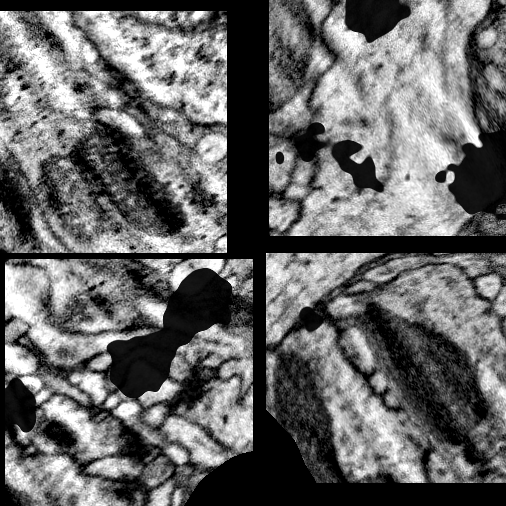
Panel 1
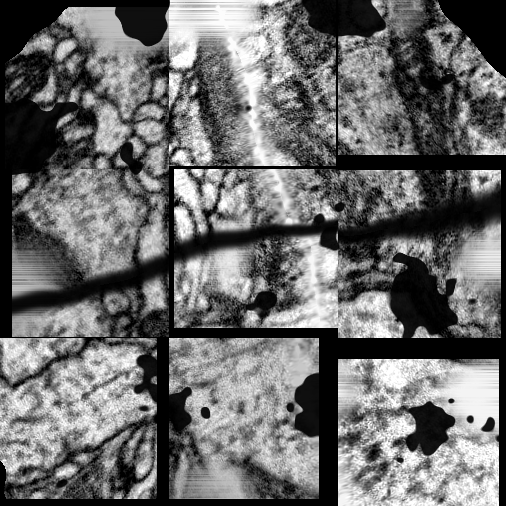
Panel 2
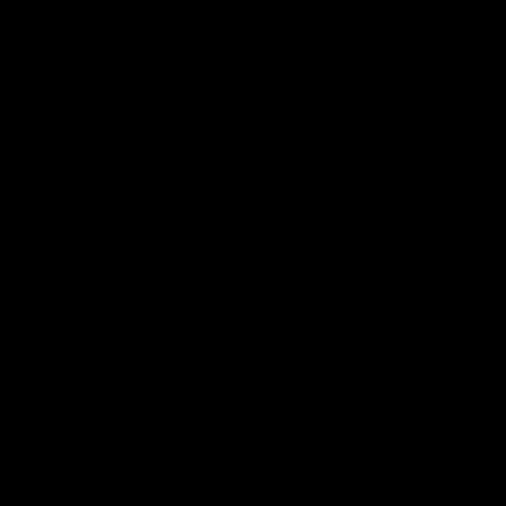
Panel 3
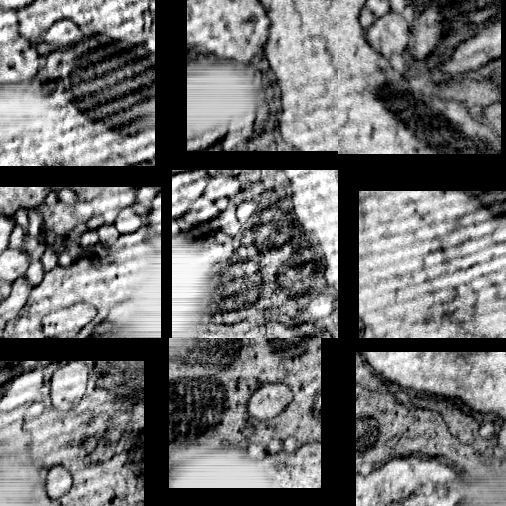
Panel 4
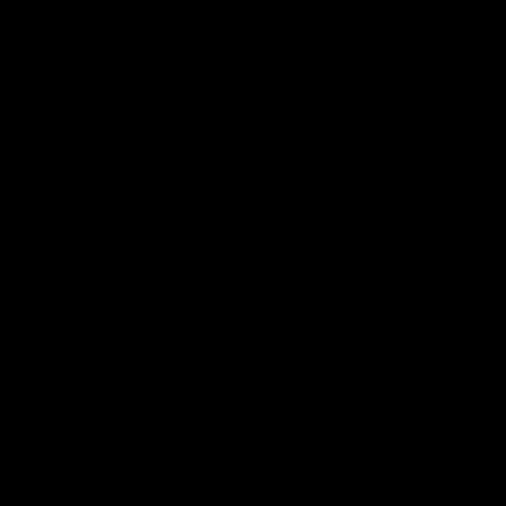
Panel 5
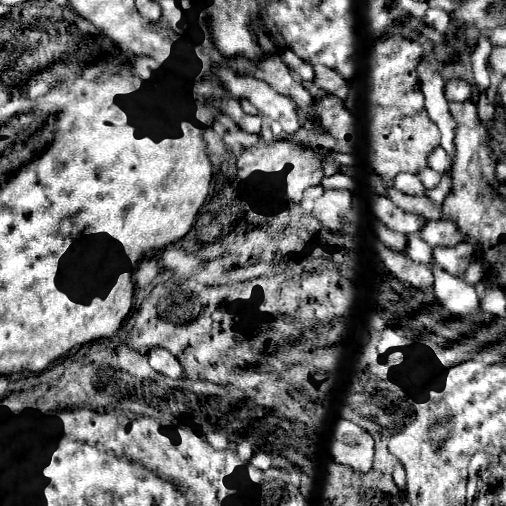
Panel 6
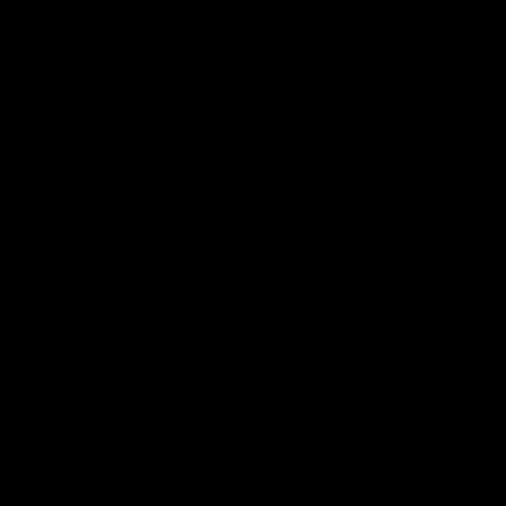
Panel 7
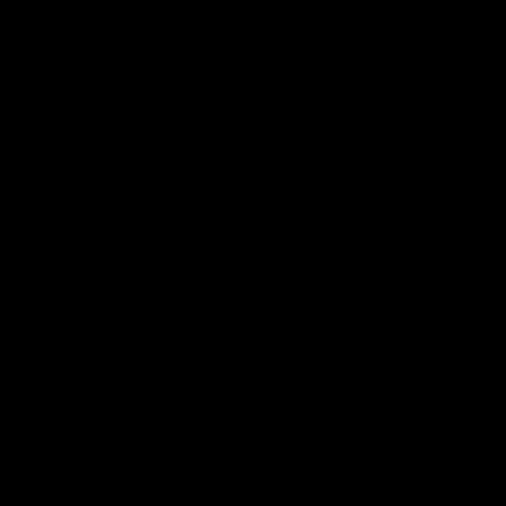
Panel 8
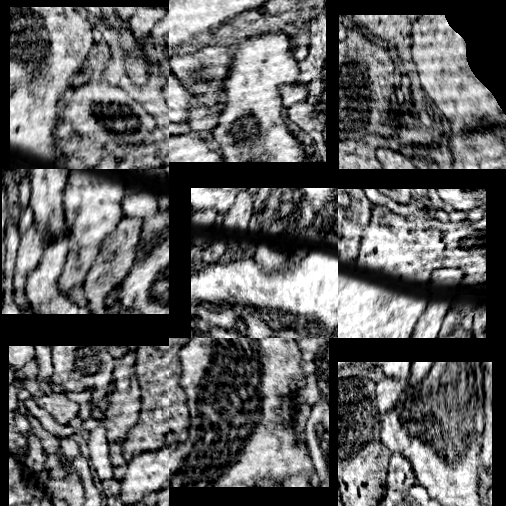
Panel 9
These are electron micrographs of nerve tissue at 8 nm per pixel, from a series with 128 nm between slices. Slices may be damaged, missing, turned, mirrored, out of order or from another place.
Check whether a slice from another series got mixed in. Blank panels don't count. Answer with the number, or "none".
9

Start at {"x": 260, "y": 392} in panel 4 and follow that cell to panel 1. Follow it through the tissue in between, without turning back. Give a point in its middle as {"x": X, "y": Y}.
{"x": 120, "y": 120}

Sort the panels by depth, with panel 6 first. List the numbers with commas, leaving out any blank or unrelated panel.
6, 2, 4, 1

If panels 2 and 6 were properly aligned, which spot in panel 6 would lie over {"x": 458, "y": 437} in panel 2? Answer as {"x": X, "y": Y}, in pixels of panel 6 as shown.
{"x": 6, "y": 293}

